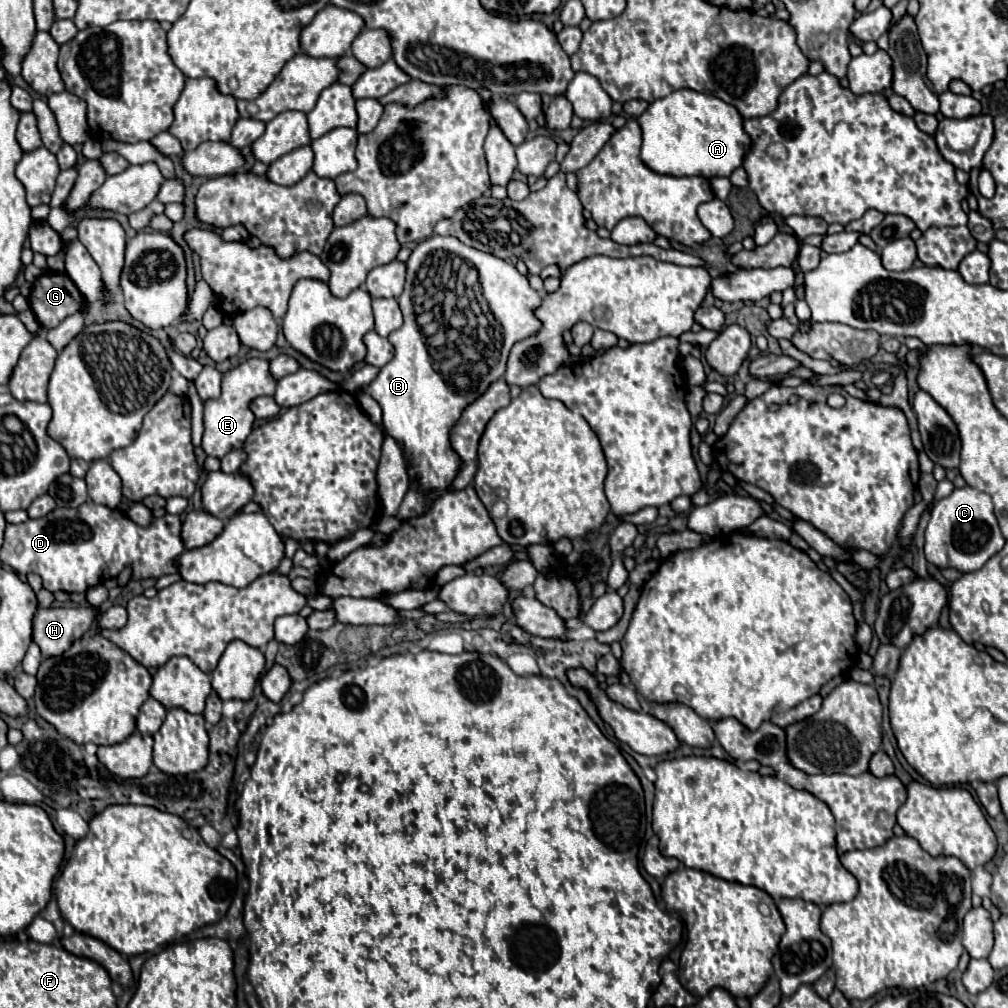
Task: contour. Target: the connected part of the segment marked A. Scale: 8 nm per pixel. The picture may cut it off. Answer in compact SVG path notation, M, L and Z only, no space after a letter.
M678 89L662 99L656 99L638 117L638 125L642 129L640 159L652 171L662 175L702 175L706 179L728 177L742 165L750 147L750 137L742 131L740 113L722 99L694 89Z

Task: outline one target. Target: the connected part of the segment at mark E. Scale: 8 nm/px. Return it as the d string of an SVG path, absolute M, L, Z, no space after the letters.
M250 359L224 373L222 395L218 399L204 403L202 449L206 451L206 455L222 459L228 451L242 447L246 437L252 433L252 423L254 423L254 413L250 411L248 403L258 395L274 395L274 383L276 381L270 379L268 373L268 361L264 359Z

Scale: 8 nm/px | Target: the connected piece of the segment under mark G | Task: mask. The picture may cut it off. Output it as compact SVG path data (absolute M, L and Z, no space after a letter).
M44 273L34 283L30 305L44 331L60 325L76 311L86 311L86 301L74 281L60 273Z

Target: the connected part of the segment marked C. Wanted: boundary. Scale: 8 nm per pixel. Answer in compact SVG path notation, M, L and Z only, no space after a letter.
M966 485L962 489L954 489L948 497L932 505L924 545L928 563L940 569L956 569L962 573L978 571L992 555L1004 547L1004 543L1006 539L1002 537L998 521L994 517L990 495Z

